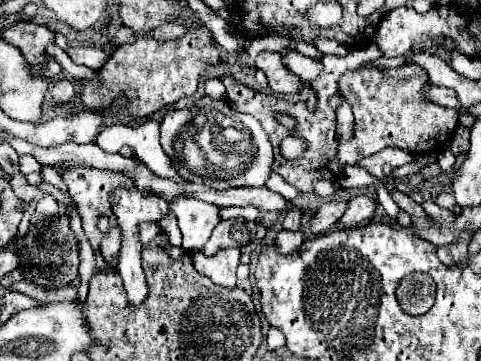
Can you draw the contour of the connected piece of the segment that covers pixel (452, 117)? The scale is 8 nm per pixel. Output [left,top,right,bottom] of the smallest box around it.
[338,64,458,164]

